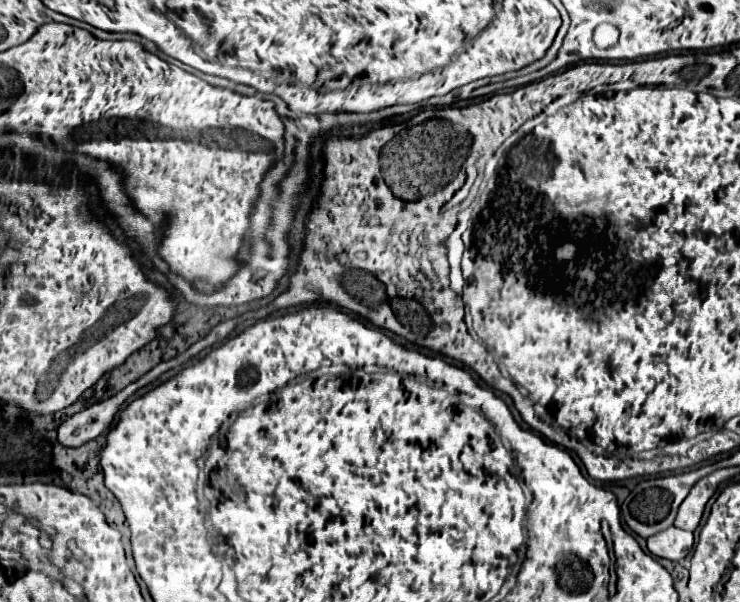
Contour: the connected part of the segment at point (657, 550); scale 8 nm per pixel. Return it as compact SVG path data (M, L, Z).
M670 526L668 530L662 530L660 534L650 536L646 542L648 542L648 550L654 556L668 558L668 560L682 560L684 556L690 554L694 536L692 536L692 532Z

